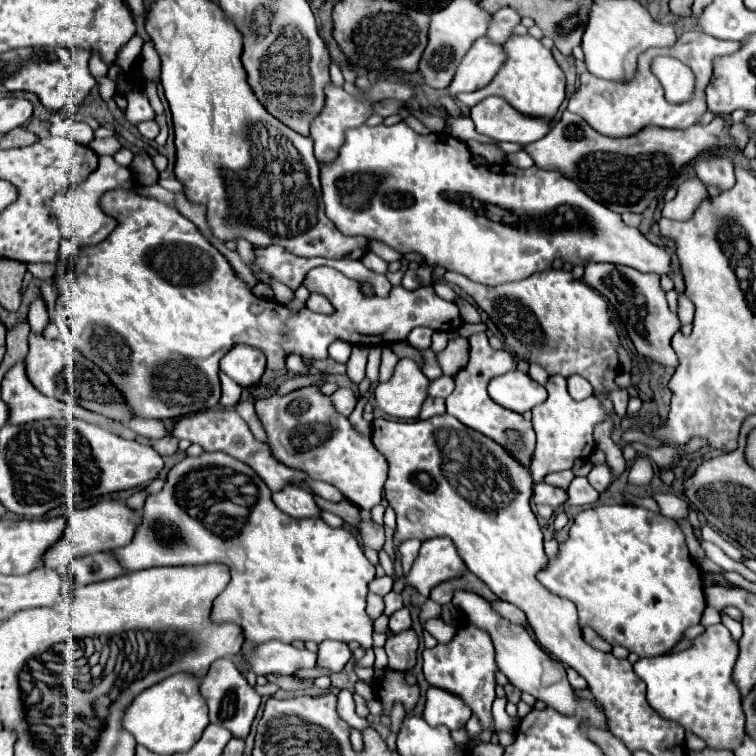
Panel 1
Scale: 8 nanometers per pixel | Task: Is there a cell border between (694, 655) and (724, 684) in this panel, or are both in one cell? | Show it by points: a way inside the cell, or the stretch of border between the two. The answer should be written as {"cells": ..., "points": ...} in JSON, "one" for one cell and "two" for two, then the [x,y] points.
{"cells":"one","points":[[718,680]]}

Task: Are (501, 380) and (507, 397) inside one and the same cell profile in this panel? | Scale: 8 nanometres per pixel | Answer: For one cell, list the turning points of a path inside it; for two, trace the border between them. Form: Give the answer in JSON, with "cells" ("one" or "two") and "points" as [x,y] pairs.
{"cells":"one","points":[[504,389]]}

